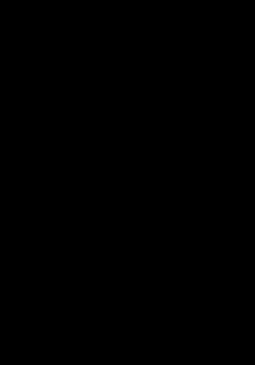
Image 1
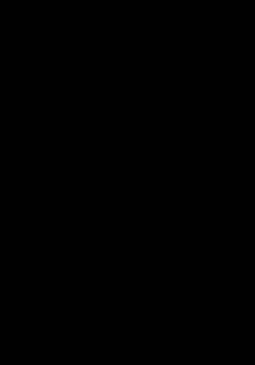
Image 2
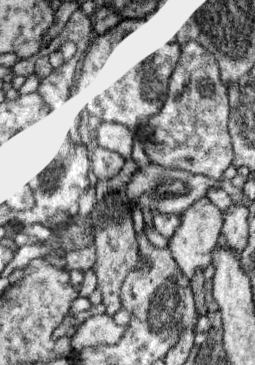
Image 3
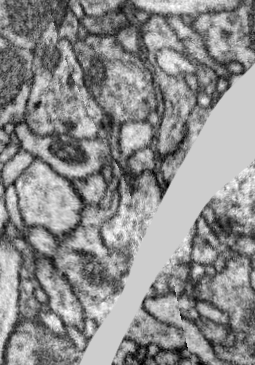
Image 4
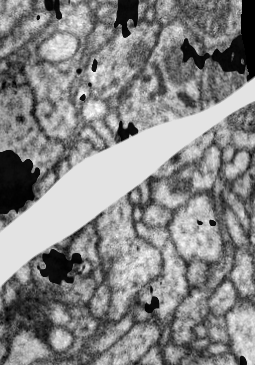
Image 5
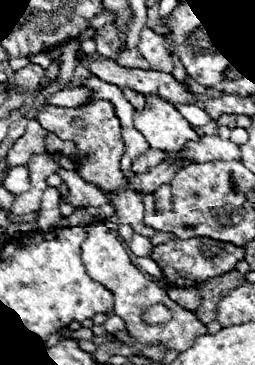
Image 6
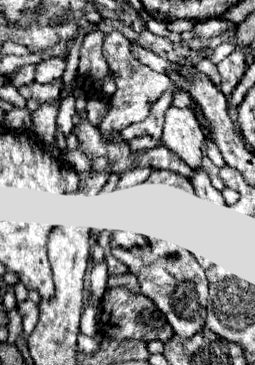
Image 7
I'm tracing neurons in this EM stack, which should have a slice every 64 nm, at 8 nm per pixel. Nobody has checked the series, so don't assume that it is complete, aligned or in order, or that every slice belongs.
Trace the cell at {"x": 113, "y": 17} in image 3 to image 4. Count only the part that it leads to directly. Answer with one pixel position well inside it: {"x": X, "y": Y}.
{"x": 127, "y": 37}

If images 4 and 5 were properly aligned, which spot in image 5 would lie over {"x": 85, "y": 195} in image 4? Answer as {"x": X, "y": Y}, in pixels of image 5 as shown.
{"x": 166, "y": 227}

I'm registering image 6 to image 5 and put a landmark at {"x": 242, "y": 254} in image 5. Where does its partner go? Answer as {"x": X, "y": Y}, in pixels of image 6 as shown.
{"x": 175, "y": 75}

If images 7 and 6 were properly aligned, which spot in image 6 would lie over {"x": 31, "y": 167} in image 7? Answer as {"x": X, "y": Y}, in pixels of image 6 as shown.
{"x": 45, "y": 260}

